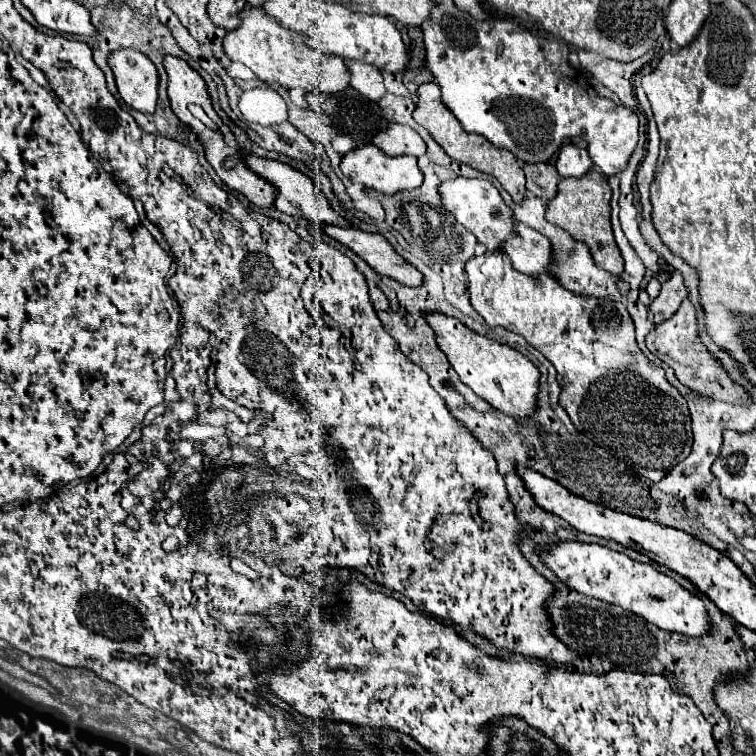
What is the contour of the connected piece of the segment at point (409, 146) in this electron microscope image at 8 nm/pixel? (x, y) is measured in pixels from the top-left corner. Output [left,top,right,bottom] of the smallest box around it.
[374,125,426,155]

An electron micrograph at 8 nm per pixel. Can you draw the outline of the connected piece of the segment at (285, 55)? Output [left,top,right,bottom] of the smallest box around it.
[224,5,350,93]

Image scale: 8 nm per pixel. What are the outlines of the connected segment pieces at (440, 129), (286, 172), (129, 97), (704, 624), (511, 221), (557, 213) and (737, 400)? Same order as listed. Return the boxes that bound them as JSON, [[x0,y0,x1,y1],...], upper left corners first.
[[414,81,526,203],[242,151,352,227],[108,49,158,113],[542,541,712,637],[440,177,516,253],[546,169,624,275],[646,299,752,405]]

